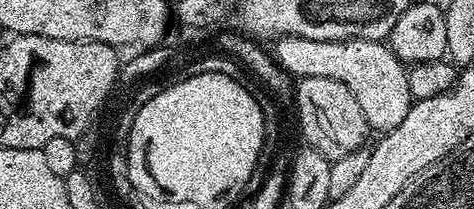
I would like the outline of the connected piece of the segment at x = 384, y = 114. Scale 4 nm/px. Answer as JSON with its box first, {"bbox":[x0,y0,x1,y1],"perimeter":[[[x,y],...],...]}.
{"bbox":[277,37,411,133],"perimeter":[[[286,37],[277,40],[278,64],[291,77],[332,77],[340,85],[348,85],[371,128],[378,133],[396,129],[408,117],[411,105],[407,68],[392,53],[392,49],[376,39],[349,39],[348,41],[308,41],[308,37]]]}

